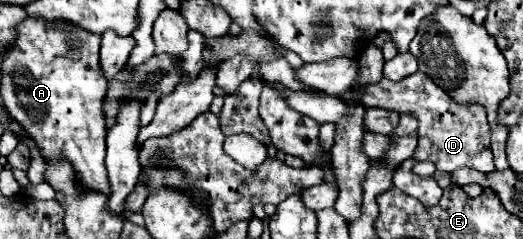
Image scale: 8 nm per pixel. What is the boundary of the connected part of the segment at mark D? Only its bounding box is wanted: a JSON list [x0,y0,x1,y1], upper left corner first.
[341,72,493,172]

